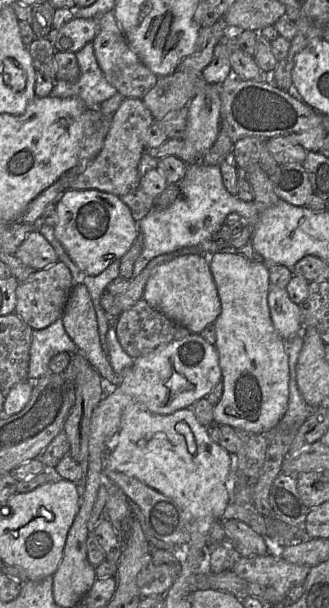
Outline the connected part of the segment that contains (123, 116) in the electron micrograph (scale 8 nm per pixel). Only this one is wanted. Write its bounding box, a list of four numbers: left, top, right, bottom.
[70,98,155,197]

